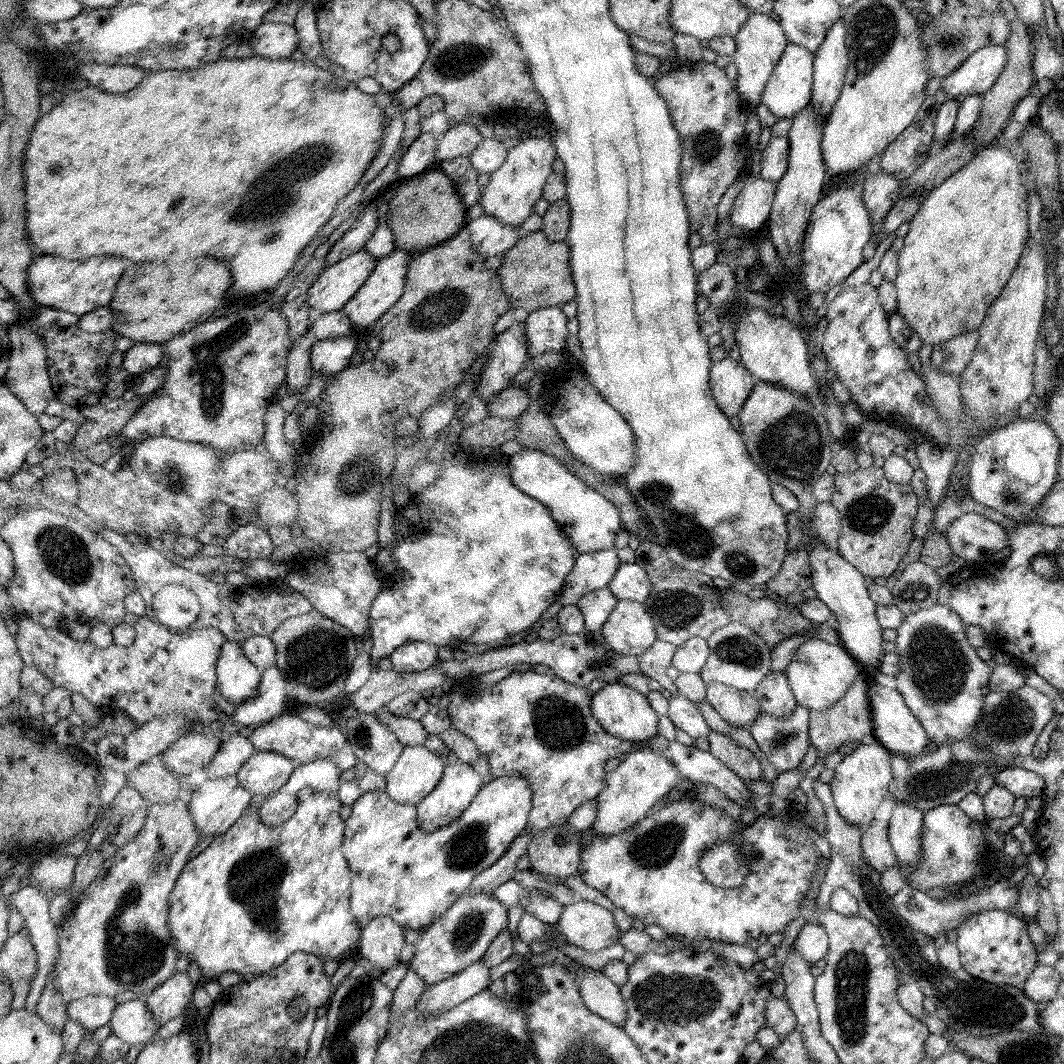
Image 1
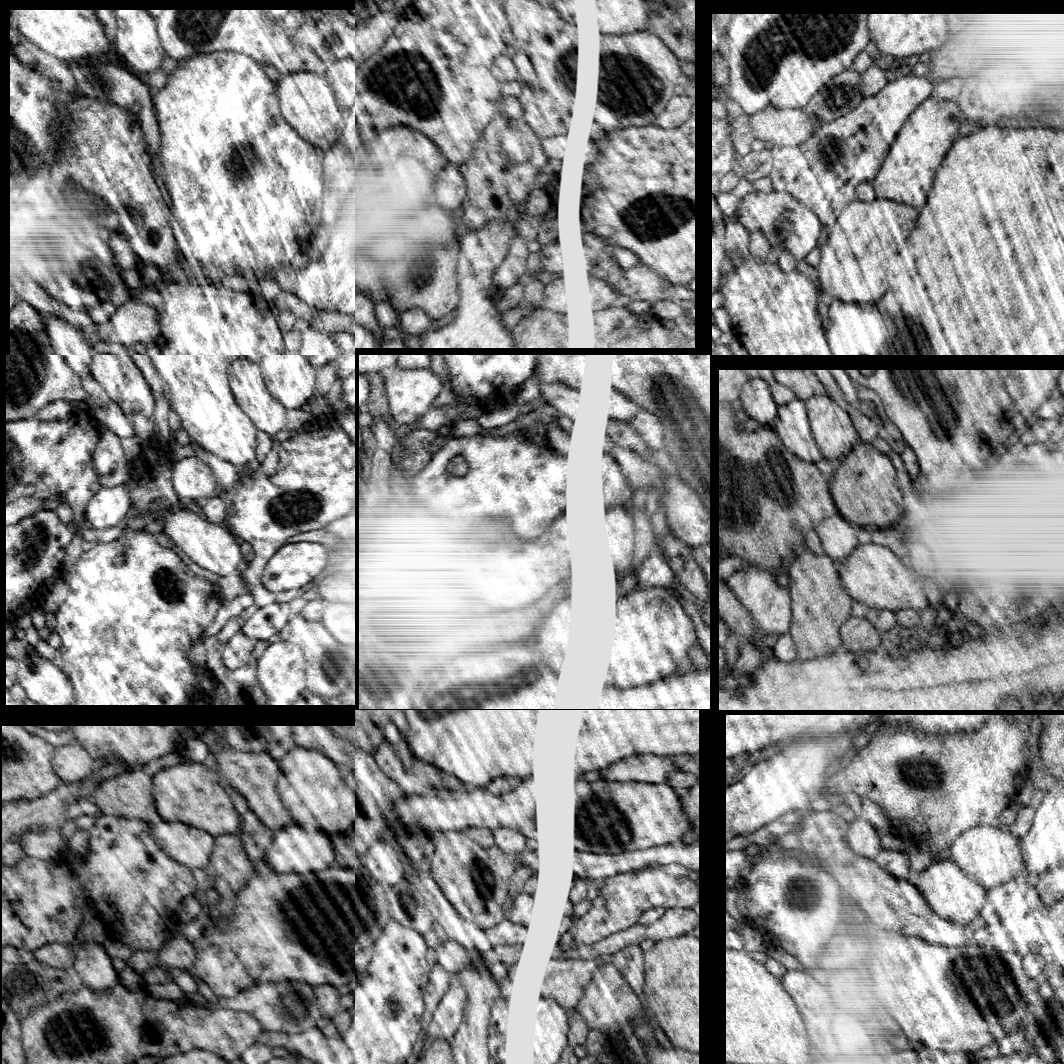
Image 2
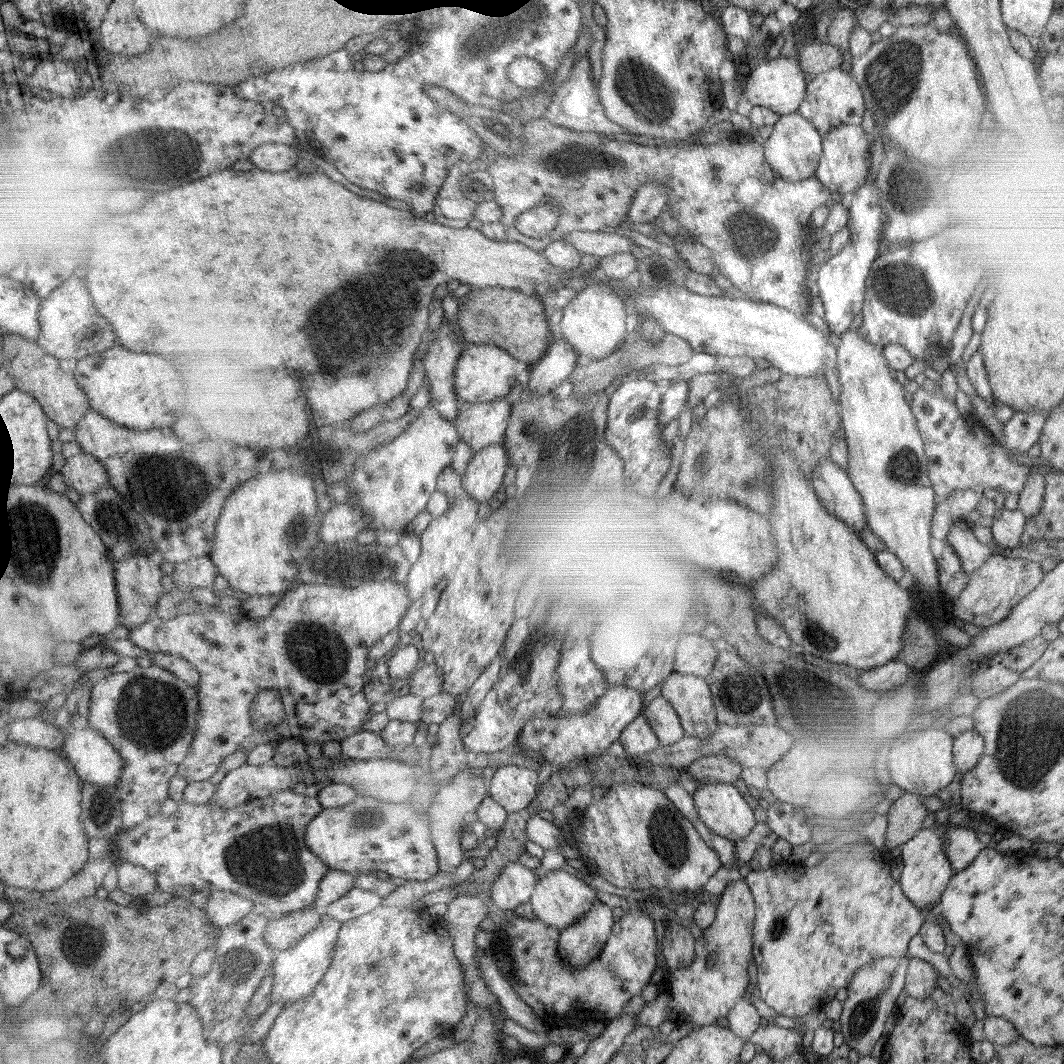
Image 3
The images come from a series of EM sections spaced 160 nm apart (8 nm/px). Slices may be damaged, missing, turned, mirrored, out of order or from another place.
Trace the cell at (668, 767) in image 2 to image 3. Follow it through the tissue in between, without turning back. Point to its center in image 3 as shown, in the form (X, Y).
(834, 487)

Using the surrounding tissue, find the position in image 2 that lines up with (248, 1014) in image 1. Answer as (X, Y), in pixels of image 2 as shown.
(116, 145)

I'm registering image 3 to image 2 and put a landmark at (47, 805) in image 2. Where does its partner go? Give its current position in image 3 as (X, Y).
(945, 982)

